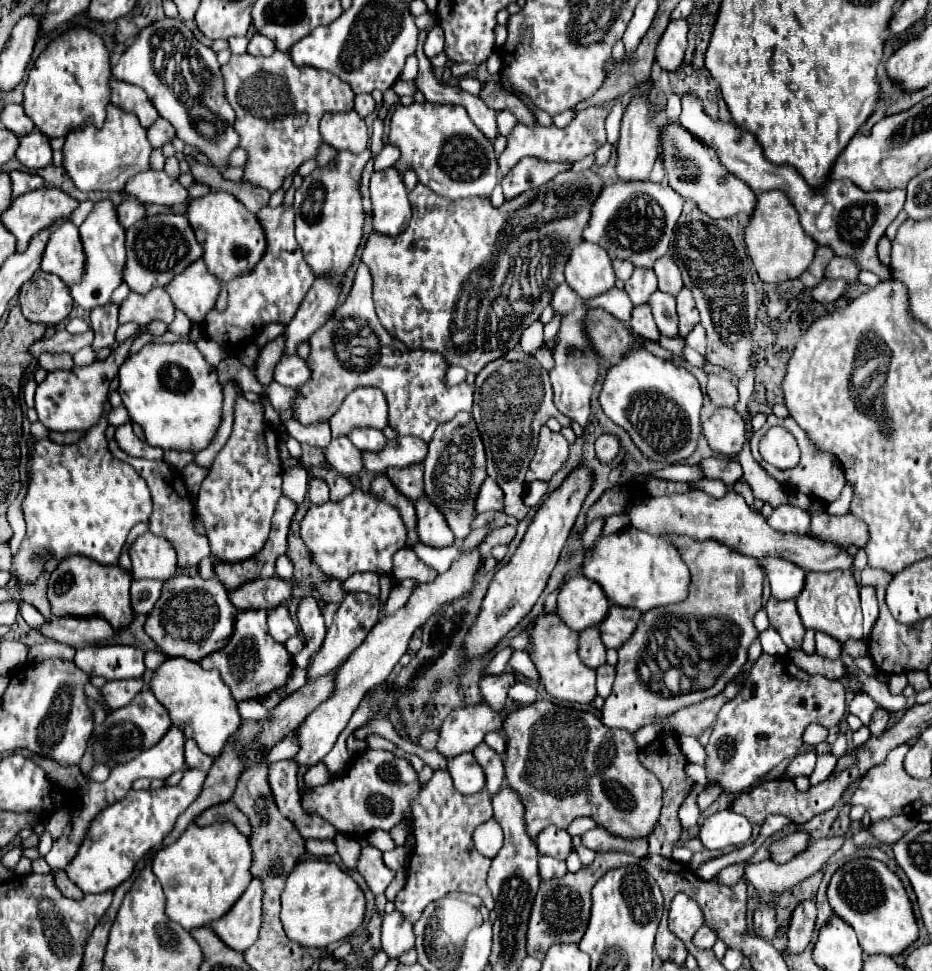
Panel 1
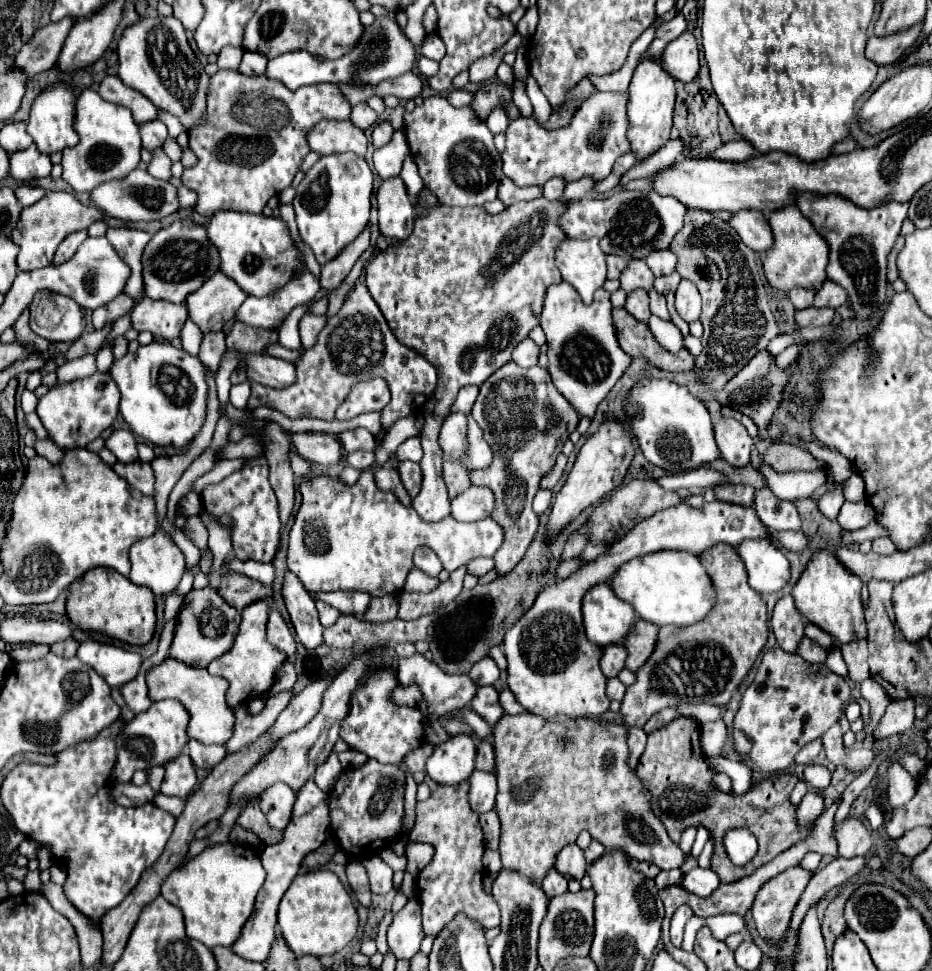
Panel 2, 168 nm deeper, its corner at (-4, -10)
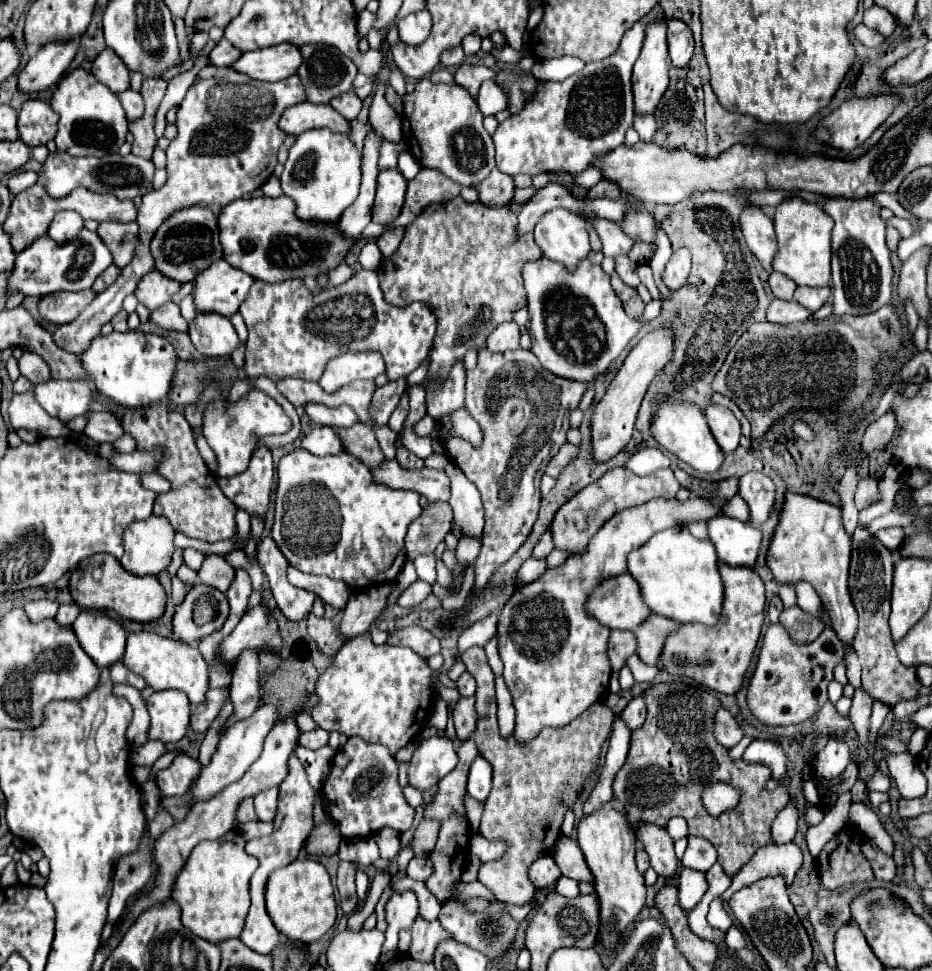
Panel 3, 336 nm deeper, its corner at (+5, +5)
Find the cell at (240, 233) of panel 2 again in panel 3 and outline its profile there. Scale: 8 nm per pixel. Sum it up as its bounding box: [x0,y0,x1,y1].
[219,197,355,283]

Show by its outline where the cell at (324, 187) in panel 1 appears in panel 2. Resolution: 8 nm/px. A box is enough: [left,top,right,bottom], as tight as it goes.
[294,154,372,266]

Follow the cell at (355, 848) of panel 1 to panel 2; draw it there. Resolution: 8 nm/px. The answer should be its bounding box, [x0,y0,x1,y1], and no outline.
[346,860,370,906]

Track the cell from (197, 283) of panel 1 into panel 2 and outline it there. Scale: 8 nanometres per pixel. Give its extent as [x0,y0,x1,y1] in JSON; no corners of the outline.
[188,272,248,332]

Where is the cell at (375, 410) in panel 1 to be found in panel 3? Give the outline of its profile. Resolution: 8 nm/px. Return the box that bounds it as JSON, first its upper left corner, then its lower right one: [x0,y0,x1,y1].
[319,353,385,393]

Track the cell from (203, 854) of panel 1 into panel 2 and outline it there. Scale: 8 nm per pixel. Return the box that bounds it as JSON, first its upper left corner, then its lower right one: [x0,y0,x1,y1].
[162,844,264,948]

